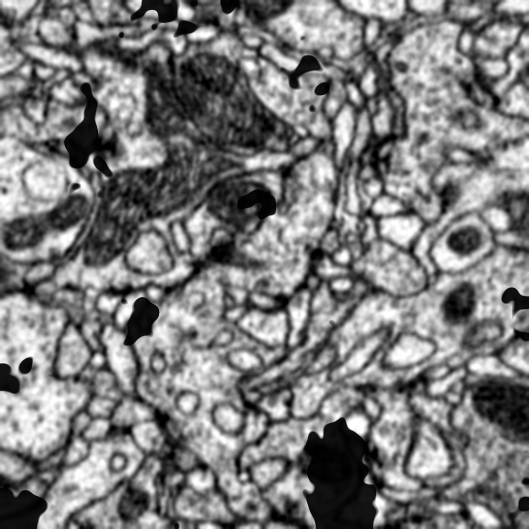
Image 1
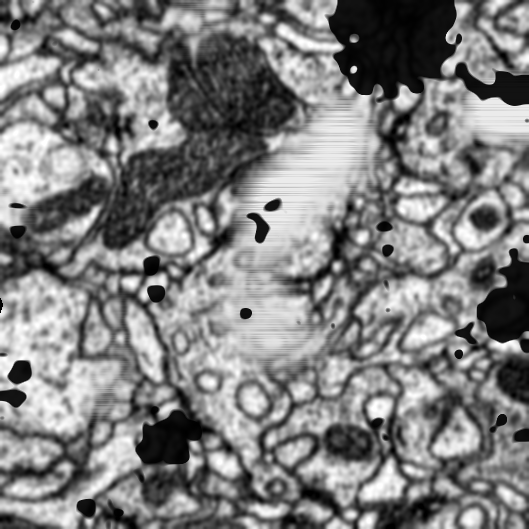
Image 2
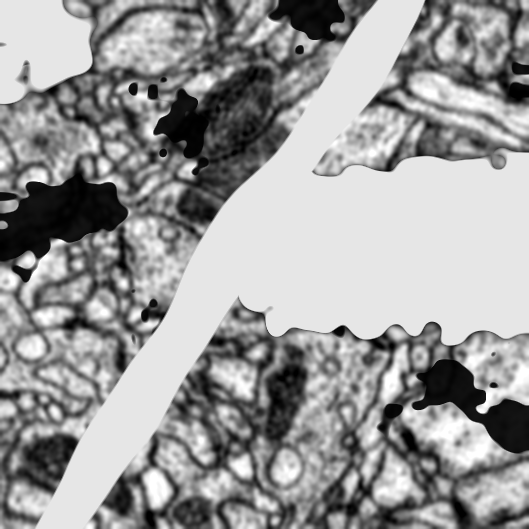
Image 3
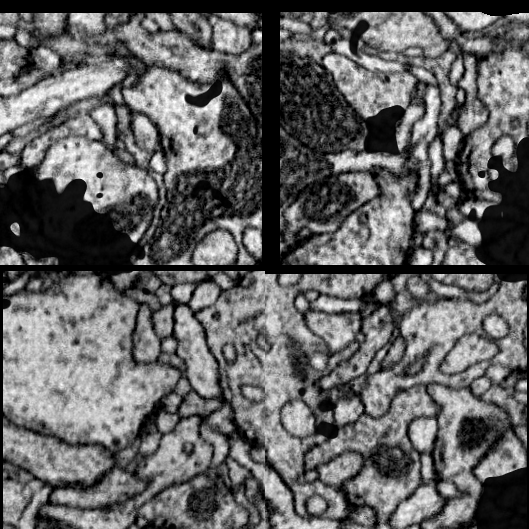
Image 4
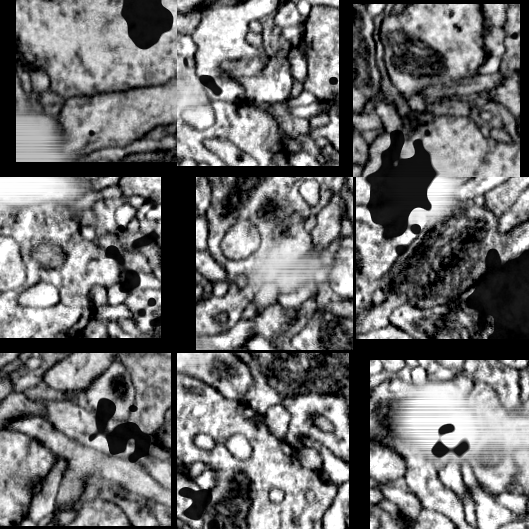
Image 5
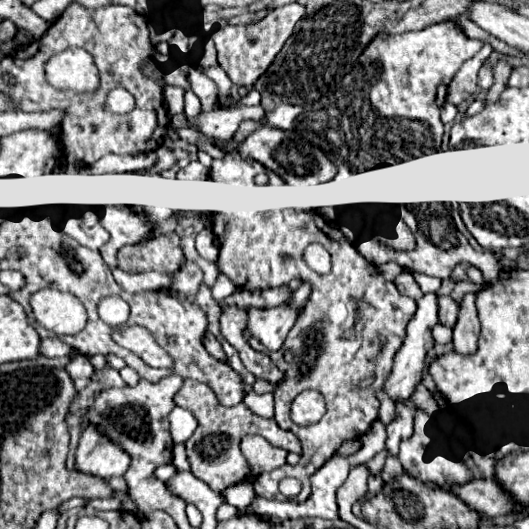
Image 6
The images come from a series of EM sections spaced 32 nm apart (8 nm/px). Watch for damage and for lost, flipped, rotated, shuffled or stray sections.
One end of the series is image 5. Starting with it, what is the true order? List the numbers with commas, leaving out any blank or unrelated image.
5, 3, 6, 4, 2, 1

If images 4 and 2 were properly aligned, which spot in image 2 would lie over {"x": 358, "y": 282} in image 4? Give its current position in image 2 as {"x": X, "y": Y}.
{"x": 312, "y": 263}

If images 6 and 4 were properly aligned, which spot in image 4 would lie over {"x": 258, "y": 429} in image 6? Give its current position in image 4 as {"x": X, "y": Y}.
{"x": 348, "y": 444}

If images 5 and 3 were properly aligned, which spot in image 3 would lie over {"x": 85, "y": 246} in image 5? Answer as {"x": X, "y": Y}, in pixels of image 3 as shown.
{"x": 67, "y": 123}

